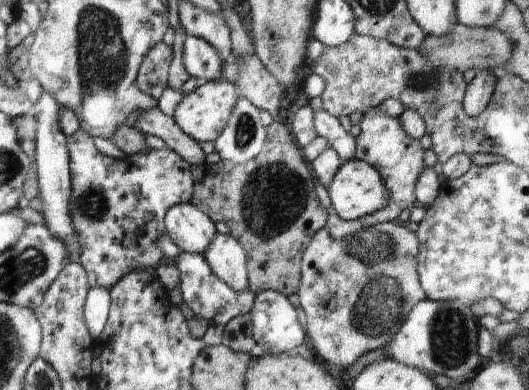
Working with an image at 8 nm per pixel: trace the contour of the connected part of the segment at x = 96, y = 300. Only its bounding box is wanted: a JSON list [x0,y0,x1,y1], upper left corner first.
[84,287,110,339]

